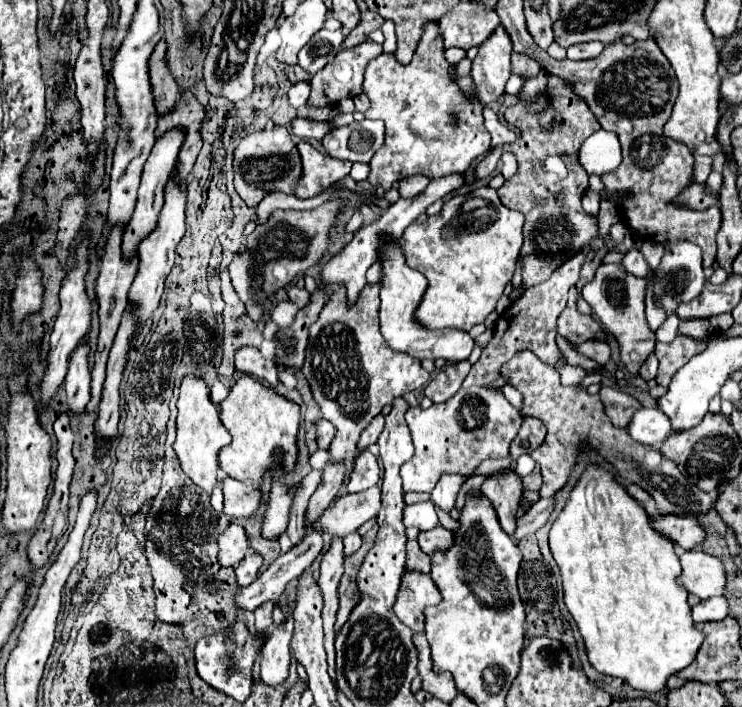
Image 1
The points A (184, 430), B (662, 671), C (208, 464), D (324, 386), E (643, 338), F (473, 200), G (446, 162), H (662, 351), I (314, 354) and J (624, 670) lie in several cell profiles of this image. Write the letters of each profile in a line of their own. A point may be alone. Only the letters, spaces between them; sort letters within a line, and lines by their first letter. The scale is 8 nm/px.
A C
B J
D I
E
F
G
H

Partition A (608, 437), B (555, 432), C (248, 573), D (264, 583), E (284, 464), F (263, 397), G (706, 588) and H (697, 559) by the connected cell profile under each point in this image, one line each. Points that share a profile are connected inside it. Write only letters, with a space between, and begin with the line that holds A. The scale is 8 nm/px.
A B
C
D
E F
G H

